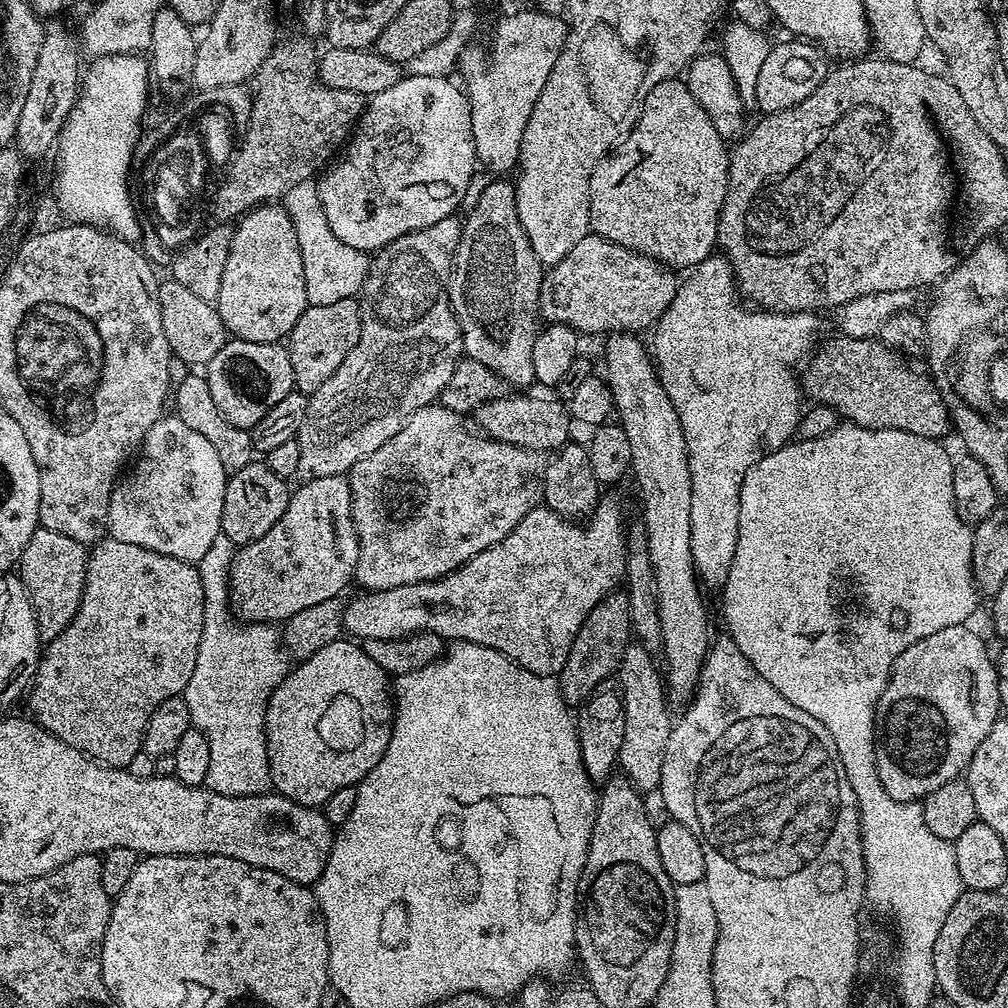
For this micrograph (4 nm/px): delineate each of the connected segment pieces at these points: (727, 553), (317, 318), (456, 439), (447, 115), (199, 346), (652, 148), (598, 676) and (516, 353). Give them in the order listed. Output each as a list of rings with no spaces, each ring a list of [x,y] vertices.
[[[697,267],[689,275],[692,277],[677,287],[674,302],[670,302],[666,314],[662,314],[662,318],[654,325],[650,352],[654,357],[656,375],[666,394],[670,394],[674,410],[678,410],[682,434],[686,438],[692,487],[690,550],[696,575],[705,589],[720,590],[730,574],[734,550],[740,537],[738,510],[746,470],[750,470],[754,462],[762,462],[762,458],[774,454],[774,450],[797,435],[802,415],[802,380],[798,369],[817,347],[816,331],[820,328],[820,320],[816,312],[789,312],[785,315],[783,312],[761,310],[752,316],[752,306],[733,315],[728,309],[733,289],[721,286],[718,280],[716,285],[712,275],[713,269]]]
[[[353,298],[334,302],[330,306],[314,306],[308,309],[294,322],[286,337],[286,347],[290,354],[290,366],[294,366],[294,385],[299,391],[310,394],[346,362],[346,354],[354,350],[360,337],[360,302]]]
[[[430,403],[424,408],[418,409],[404,423],[402,430],[398,430],[398,434],[394,434],[394,438],[390,438],[385,444],[378,446],[378,450],[374,450],[374,454],[354,462],[354,466],[346,473],[352,495],[352,521],[360,543],[354,580],[355,583],[361,584],[361,589],[381,592],[390,590],[394,586],[406,586],[442,578],[446,574],[458,570],[466,562],[470,562],[470,558],[474,554],[482,554],[482,550],[502,542],[502,538],[506,538],[506,534],[510,534],[510,530],[514,530],[514,526],[518,526],[518,522],[522,522],[522,518],[526,518],[526,514],[530,514],[530,510],[537,508],[543,501],[544,471],[548,465],[545,453],[519,448],[517,444],[493,440],[492,437],[485,436],[476,430],[471,432],[464,425],[464,420],[465,417],[461,413],[445,408],[443,404]]]
[[[404,74],[401,75],[398,82],[394,82],[394,86],[390,86],[390,90],[382,90],[382,94],[371,97],[367,101],[364,115],[360,117],[342,155],[318,180],[322,210],[326,210],[326,222],[330,222],[330,230],[334,230],[334,234],[338,238],[342,238],[342,242],[346,242],[346,246],[354,246],[354,250],[359,252],[375,254],[390,242],[394,242],[414,230],[422,230],[434,226],[434,222],[442,222],[442,218],[453,215],[457,211],[455,208],[463,202],[464,195],[467,194],[468,187],[472,184],[472,171],[478,168],[478,161],[472,141],[472,110],[468,106],[467,95],[459,87],[456,89],[451,82],[452,80],[448,78]]]
[[[171,278],[161,279],[159,281],[160,289],[158,290],[158,306],[162,310],[162,330],[166,330],[166,342],[170,342],[170,350],[173,357],[177,361],[180,360],[184,364],[200,364],[207,366],[214,358],[214,354],[218,354],[218,350],[222,350],[222,346],[228,343],[230,333],[224,327],[220,311],[216,308],[215,303],[206,298],[197,298],[187,286],[182,286],[182,282]]]
[[[680,78],[658,82],[650,90],[636,125],[615,150],[598,162],[590,178],[591,235],[646,254],[673,270],[692,270],[703,265],[717,247],[720,211],[728,193],[729,159],[729,145],[714,130],[710,114],[690,94],[687,83]]]
[[[613,590],[588,612],[582,630],[578,630],[578,638],[574,638],[574,646],[570,646],[570,658],[566,658],[566,666],[562,666],[560,671],[560,695],[568,705],[583,705],[585,700],[596,695],[601,686],[607,685],[604,683],[611,676],[613,679],[619,673],[622,654],[633,636],[627,591]]]
[[[492,178],[477,194],[468,217],[463,217],[456,259],[452,262],[452,276],[448,280],[448,301],[462,334],[463,355],[494,370],[494,374],[498,374],[509,386],[531,385],[534,381],[532,359],[538,331],[540,287],[544,274],[545,269],[522,230],[522,222],[518,222],[515,183],[508,178]]]

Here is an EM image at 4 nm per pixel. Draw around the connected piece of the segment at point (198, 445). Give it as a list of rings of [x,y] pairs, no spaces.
[[[174,414],[165,415],[149,430],[142,445],[144,457],[133,470],[132,484],[117,482],[112,487],[108,503],[107,535],[118,542],[130,542],[130,546],[142,546],[158,554],[173,556],[179,560],[199,562],[206,550],[210,550],[214,538],[221,536],[222,502],[226,498],[229,473],[222,470],[222,462],[214,446],[202,438],[186,422]]]

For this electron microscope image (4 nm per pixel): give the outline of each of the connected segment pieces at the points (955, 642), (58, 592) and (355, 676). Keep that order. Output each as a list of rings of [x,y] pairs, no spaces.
[[[963,624],[946,626],[946,630],[938,630],[926,638],[914,642],[906,650],[902,650],[902,654],[894,662],[888,685],[876,707],[876,769],[880,784],[886,790],[886,794],[890,794],[890,798],[920,802],[925,796],[938,790],[938,786],[957,779],[974,758],[974,750],[978,750],[978,746],[982,746],[982,738],[986,738],[986,734],[990,734],[990,726],[994,726],[994,722],[1001,715],[996,662],[993,653],[988,653],[983,638],[978,633],[971,632],[970,629],[971,627]]]
[[[38,527],[30,538],[26,550],[22,550],[18,565],[18,575],[32,603],[36,629],[41,641],[47,642],[58,638],[66,626],[78,614],[82,602],[82,590],[86,578],[89,549],[66,538],[66,534],[54,534],[54,530]]]
[[[341,638],[330,642],[330,646],[322,646],[322,650],[318,650],[313,656],[308,656],[305,660],[299,661],[268,699],[264,729],[268,743],[268,765],[272,775],[271,787],[279,795],[290,798],[307,808],[320,808],[330,798],[330,794],[335,794],[337,790],[355,788],[360,781],[366,778],[366,774],[370,774],[370,770],[374,770],[374,766],[378,766],[382,754],[386,754],[386,746],[392,737],[393,715],[394,704],[390,699],[390,677],[388,673],[382,670],[382,666],[378,666],[378,662],[374,662],[374,658],[370,658],[370,654],[364,652],[359,643],[348,638]]]

